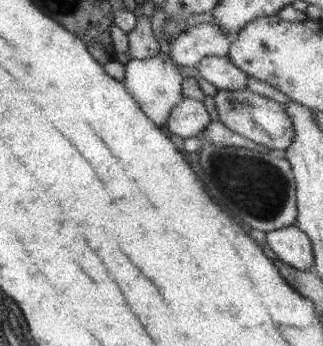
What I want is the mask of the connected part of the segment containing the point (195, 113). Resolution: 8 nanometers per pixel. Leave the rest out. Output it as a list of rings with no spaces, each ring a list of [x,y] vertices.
[[[186,96],[172,109],[167,120],[168,130],[184,139],[200,135],[210,123],[203,101]]]

